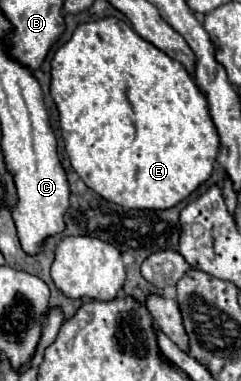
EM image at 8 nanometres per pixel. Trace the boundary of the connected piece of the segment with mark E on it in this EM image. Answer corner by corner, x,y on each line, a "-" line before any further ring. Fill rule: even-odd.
115,16
79,24
77,30
73,32
71,40
65,42
55,52
55,56
51,60
51,98
53,98
55,106
59,108
61,136
65,140
65,150
69,154
71,166
75,168
75,172
81,176
81,180
91,190
95,190
109,202
117,202
119,206
135,208
135,210
165,210
169,206
175,206
177,202
185,200
193,190
197,190
203,182
207,182
207,178
213,172
213,162
217,160
217,154
219,154
219,138
217,138
217,130
209,118
205,96
197,88
195,80
189,76
189,72
183,68
183,64
169,58
165,52
155,48
151,42
143,40
127,22
123,22

